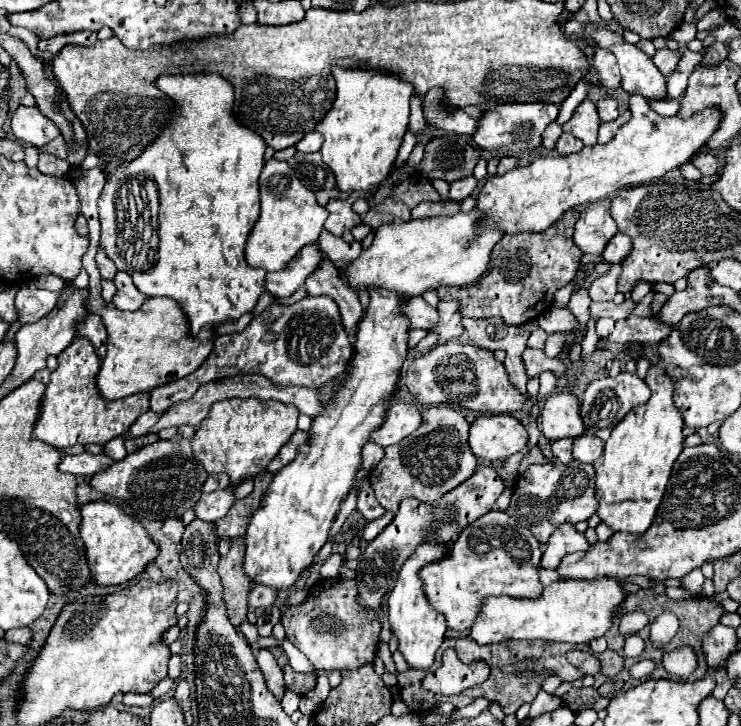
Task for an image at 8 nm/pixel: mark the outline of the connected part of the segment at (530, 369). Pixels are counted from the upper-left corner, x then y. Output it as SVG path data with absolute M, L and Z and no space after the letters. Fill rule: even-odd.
M526 349L522 353L522 363L526 367L528 379L534 379L534 377L538 377L544 371L552 371L556 379L566 375L566 365L560 359L546 357L542 349Z

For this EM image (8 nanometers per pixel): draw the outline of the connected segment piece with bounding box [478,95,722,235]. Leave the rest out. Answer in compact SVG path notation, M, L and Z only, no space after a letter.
M630 95L630 121L624 123L616 137L606 145L584 147L574 155L540 157L528 167L516 167L506 175L488 177L480 189L478 209L488 213L488 221L494 229L516 235L522 231L546 231L568 209L594 203L616 195L616 191L636 185L648 185L662 179L668 171L684 165L702 151L710 133L718 129L722 111L710 107L692 115L690 119L662 117L650 109L642 95Z

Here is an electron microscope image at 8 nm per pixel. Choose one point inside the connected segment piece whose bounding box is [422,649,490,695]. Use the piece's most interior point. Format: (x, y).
(453, 677)

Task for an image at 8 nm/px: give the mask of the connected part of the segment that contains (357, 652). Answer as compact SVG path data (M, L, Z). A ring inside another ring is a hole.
M322 579L310 589L310 597L304 605L288 607L284 611L282 625L286 629L286 637L310 659L318 671L358 669L360 665L374 661L380 621L374 611L368 611L356 603L356 595L356 581ZM322 617L336 617L336 629L332 625L316 625Z

